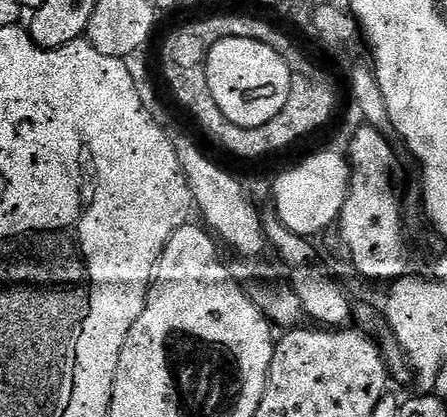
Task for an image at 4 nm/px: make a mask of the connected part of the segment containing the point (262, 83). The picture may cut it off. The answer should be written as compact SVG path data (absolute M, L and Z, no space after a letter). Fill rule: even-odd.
M231 34L217 40L206 59L206 77L212 98L230 122L242 127L264 126L280 114L284 104L288 102L295 78L295 73L290 72L290 68L292 68L291 61L285 60L279 49L254 40L248 34Z

